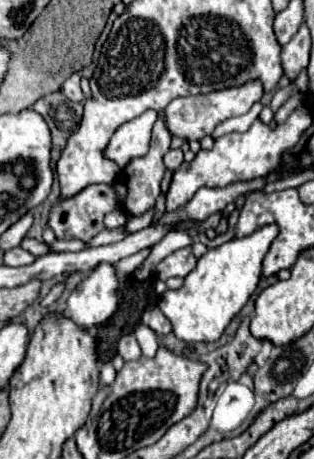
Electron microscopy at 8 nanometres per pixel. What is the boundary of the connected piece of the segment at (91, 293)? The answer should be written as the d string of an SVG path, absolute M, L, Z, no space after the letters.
M101 263L69 295L61 315L75 321L77 327L93 331L117 311L117 287L119 283L113 265Z

